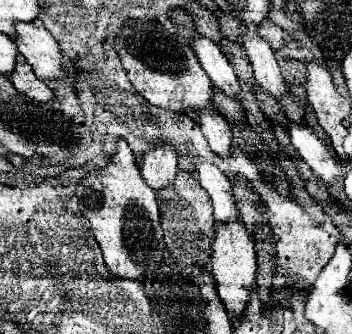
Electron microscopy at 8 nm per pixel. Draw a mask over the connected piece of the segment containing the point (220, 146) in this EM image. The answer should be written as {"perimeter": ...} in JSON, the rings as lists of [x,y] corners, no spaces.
{"perimeter":[[[204,108],[204,112],[196,112],[196,114],[200,118],[198,126],[202,128],[202,134],[208,140],[210,148],[218,156],[226,158],[230,152],[230,146],[232,146],[232,132],[230,132],[230,126],[224,120],[224,116],[218,114],[214,108]]]}

